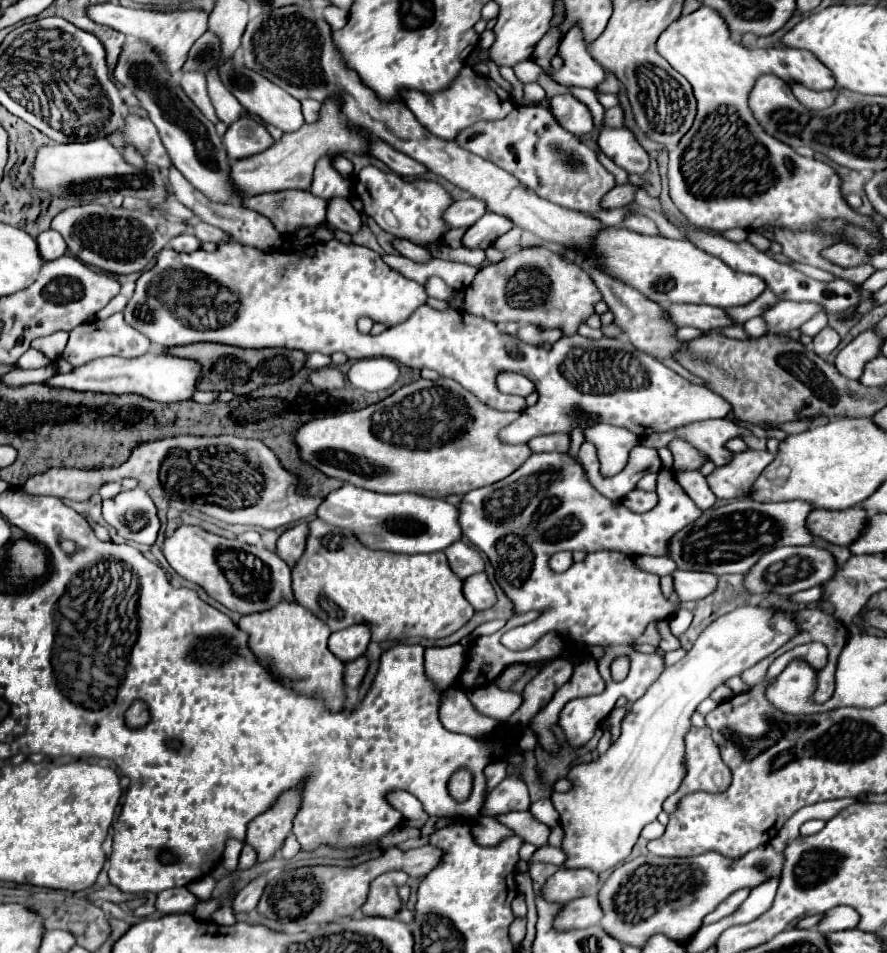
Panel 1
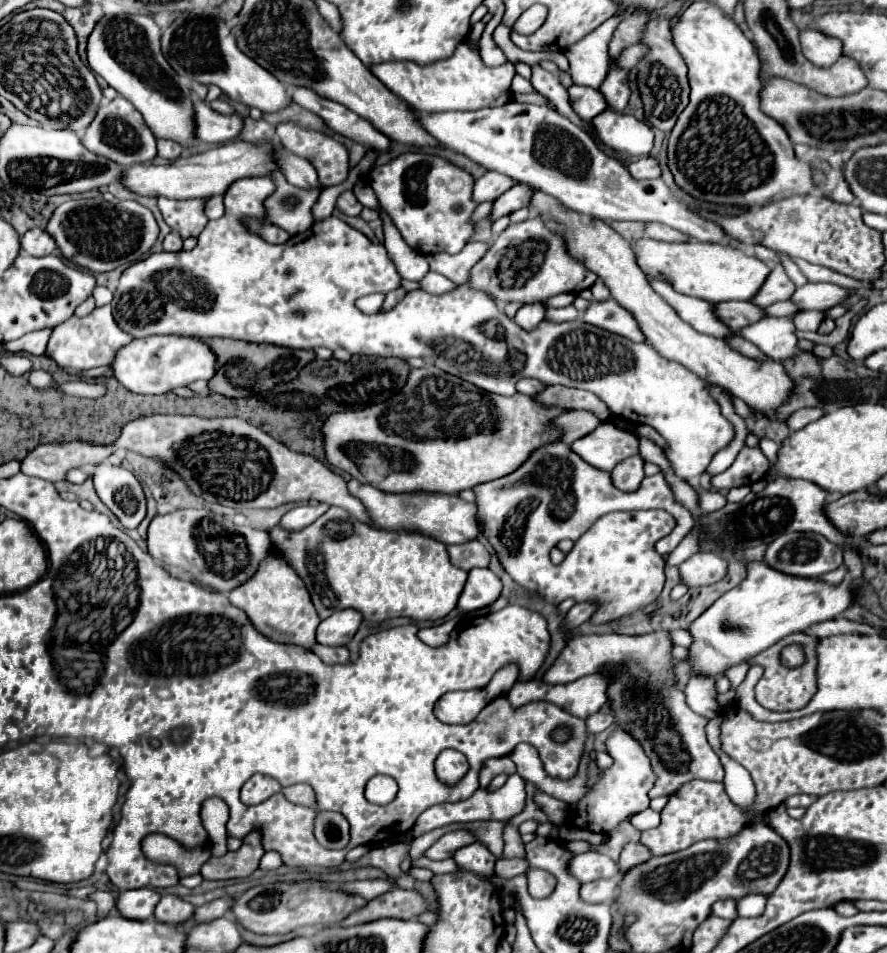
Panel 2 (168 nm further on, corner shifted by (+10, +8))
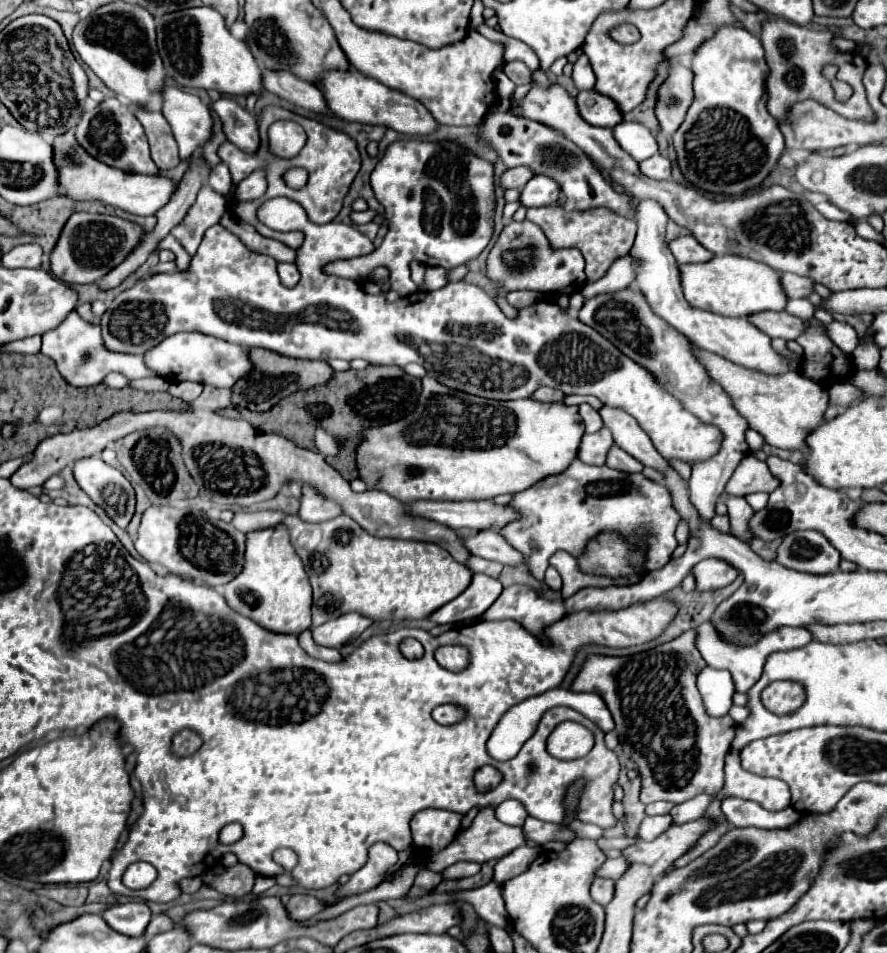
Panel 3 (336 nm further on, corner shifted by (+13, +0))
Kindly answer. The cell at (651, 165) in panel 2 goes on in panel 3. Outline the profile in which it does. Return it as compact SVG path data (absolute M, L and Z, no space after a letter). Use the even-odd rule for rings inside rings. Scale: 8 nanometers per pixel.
M654 154L654 156L650 156L648 160L640 162L640 170L642 170L642 174L646 174L648 178L666 180L666 178L670 178L670 174L672 174L672 162L670 162L666 156L662 156L662 154Z

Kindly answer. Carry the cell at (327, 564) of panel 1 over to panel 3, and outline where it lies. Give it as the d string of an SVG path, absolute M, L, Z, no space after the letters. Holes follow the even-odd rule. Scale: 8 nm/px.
M346 514L320 524L286 516L284 524L314 588L312 626L348 612L358 612L372 620L422 620L460 596L472 580L472 572L458 564L442 546L434 542L376 538Z

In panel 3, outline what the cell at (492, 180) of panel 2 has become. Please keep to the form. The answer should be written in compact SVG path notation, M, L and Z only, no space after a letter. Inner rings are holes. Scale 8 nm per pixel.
M510 168L502 176L502 186L522 190L530 178L534 178L534 172L530 172L530 168Z

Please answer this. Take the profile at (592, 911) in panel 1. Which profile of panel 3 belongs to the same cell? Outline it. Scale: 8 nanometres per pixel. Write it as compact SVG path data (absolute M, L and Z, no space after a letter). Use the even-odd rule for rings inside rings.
M596 878L594 884L592 884L590 894L592 894L592 898L598 904L606 906L614 898L614 880L610 880L610 878Z

